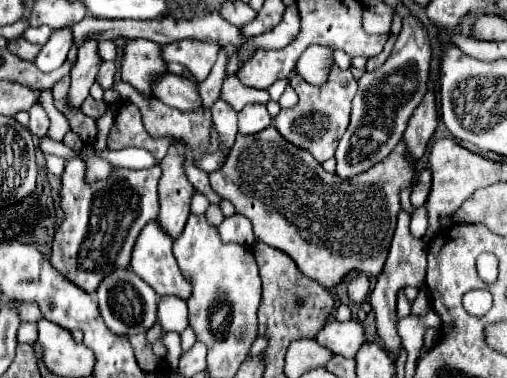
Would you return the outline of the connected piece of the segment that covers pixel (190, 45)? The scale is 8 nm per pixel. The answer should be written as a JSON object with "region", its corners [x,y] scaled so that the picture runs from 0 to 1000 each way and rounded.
{"region":[[[363,101],[355,111],[320,122],[320,159],[367,175],[375,196],[398,217],[414,196],[422,153],[430,148],[430,127],[434,122],[418,111],[402,111],[391,101]]]}

